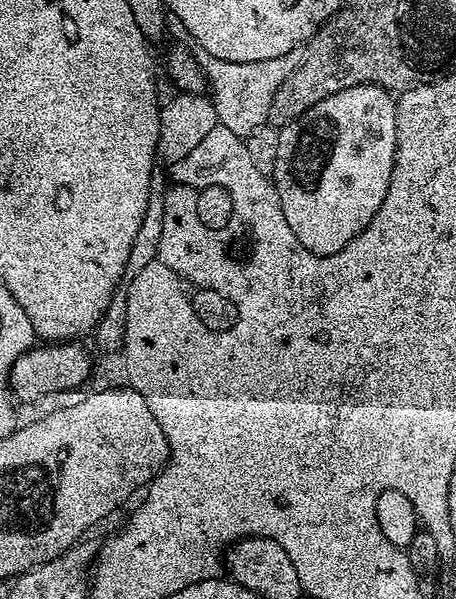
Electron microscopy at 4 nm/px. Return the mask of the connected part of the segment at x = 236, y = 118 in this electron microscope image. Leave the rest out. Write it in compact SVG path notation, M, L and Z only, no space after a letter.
M197 47L193 56L205 77L220 126L230 129L231 133L244 139L255 129L266 126L270 103L279 86L283 85L283 81L301 63L302 54L302 48L296 47L291 53L266 61L229 62L207 53L202 47Z

